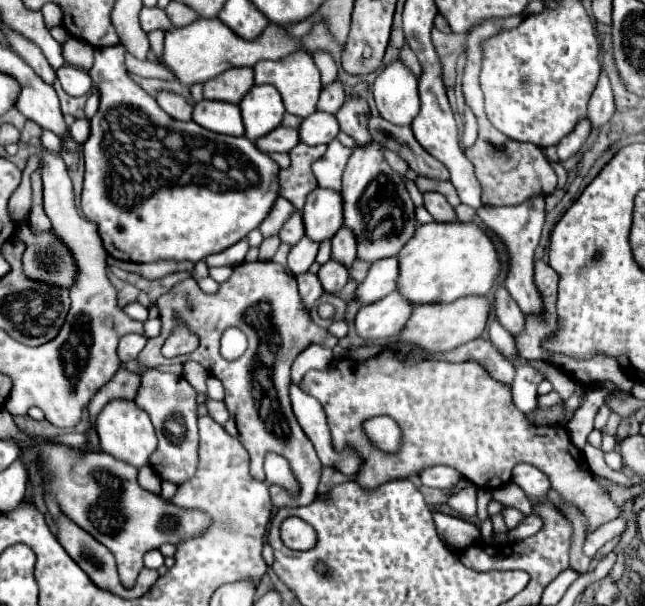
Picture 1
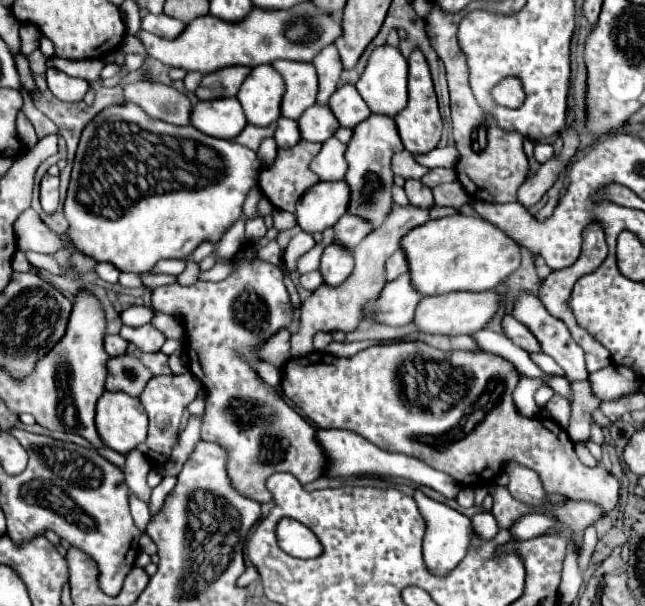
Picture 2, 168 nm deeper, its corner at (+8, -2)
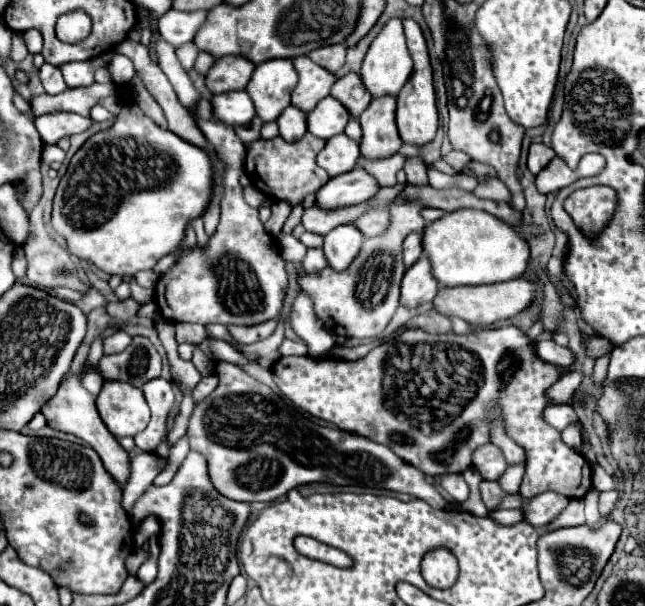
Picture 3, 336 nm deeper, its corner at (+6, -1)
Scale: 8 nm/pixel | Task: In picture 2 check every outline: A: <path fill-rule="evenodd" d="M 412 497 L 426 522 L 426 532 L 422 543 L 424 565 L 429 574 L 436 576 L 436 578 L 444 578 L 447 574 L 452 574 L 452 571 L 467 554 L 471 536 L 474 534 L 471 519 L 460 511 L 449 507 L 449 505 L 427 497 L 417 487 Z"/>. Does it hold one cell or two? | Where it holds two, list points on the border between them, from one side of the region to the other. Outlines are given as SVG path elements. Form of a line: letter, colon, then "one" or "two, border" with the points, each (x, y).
A: one

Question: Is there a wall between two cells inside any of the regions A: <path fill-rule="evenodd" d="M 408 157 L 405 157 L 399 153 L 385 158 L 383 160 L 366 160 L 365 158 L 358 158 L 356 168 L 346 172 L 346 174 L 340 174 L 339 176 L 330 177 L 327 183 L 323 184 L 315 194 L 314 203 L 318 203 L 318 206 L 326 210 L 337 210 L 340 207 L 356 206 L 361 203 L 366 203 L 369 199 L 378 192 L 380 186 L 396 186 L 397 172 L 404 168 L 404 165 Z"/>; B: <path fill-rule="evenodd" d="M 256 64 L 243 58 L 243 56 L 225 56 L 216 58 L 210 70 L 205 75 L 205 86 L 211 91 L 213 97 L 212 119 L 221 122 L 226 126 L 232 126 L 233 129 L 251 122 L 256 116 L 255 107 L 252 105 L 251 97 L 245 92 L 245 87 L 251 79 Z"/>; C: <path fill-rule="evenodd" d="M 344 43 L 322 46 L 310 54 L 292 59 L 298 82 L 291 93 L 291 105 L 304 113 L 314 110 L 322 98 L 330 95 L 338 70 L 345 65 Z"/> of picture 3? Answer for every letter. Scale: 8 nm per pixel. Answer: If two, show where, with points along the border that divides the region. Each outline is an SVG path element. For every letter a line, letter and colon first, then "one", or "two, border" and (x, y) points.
A: two, border (357, 165), (368, 172), (380, 185)
B: two, border (244, 91), (226, 91), (213, 95)
C: two, border (305, 55), (320, 65), (334, 75)

